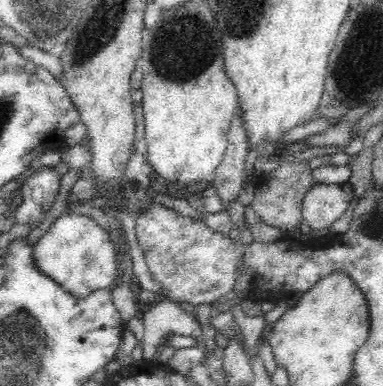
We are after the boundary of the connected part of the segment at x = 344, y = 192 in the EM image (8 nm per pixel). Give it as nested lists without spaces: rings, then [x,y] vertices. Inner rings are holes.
[[[348,181],[332,185],[313,184],[302,203],[302,221],[307,223],[313,233],[333,227],[347,209],[353,195],[353,186]]]

